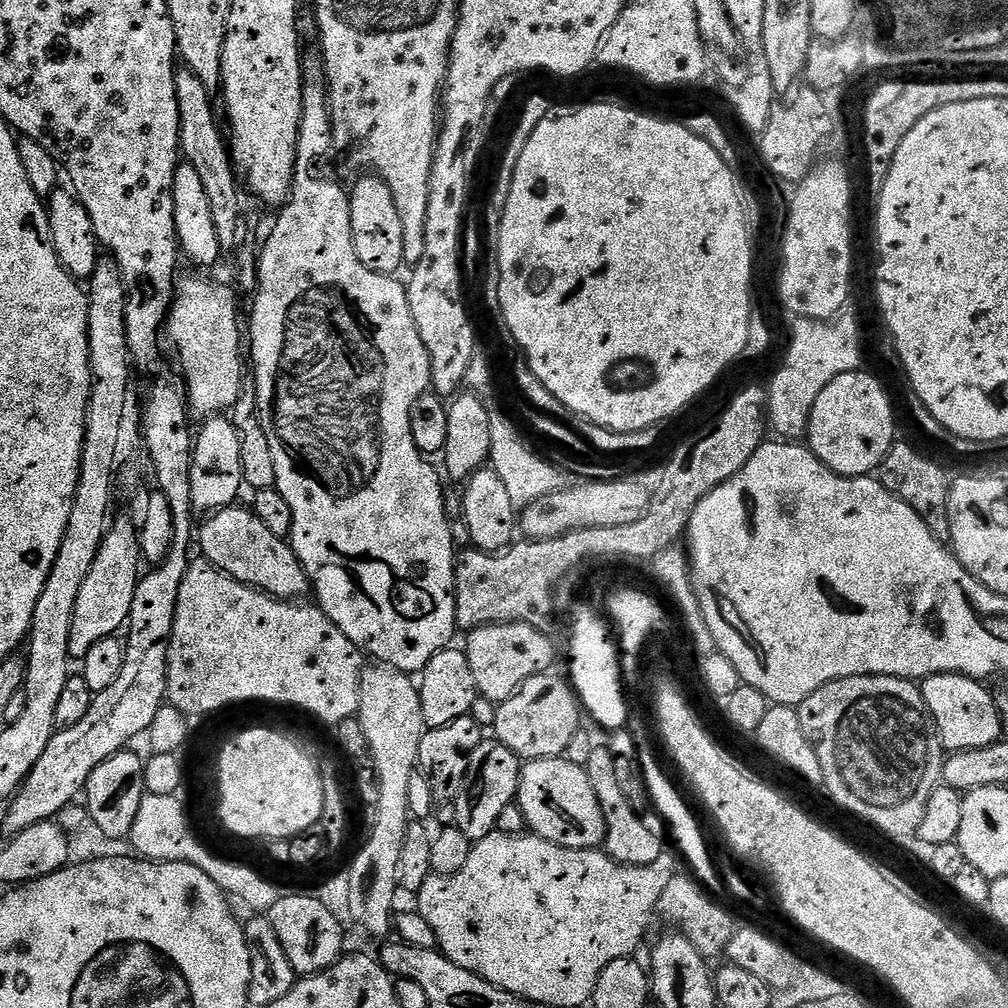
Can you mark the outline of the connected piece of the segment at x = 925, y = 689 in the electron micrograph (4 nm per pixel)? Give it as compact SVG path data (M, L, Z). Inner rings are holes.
M934 674L919 685L936 729L940 731L940 743L949 753L978 750L1000 743L1000 731L1005 721L1001 717L997 697L992 697L984 688L987 687L981 681L958 674Z

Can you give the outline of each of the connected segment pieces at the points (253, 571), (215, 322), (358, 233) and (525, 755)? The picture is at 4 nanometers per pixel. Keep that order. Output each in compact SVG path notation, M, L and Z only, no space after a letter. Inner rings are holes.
M229 506L211 513L204 525L198 528L198 548L201 548L203 559L209 560L215 568L221 568L227 576L232 576L238 582L249 584L251 588L259 588L276 597L277 600L295 601L305 591L309 591L308 576L300 565L300 560L292 552L291 543L288 540L278 538L270 534L266 522L257 518L255 511L248 512L241 506Z
M200 276L181 279L172 311L168 313L166 336L176 343L179 371L188 388L188 403L200 418L227 413L238 402L246 383L246 352L240 349L242 320L240 324L240 316L236 313L237 293L233 292L224 284L203 280Z
M364 174L360 178L350 188L350 222L354 234L354 250L358 254L358 262L362 262L366 270L391 276L399 273L399 268L406 264L402 218L398 214L394 194L390 194L390 186L386 186L384 180L375 174Z
M562 675L531 676L509 700L496 709L495 739L501 740L521 761L550 760L565 755L570 738L582 727L581 701L572 684Z

